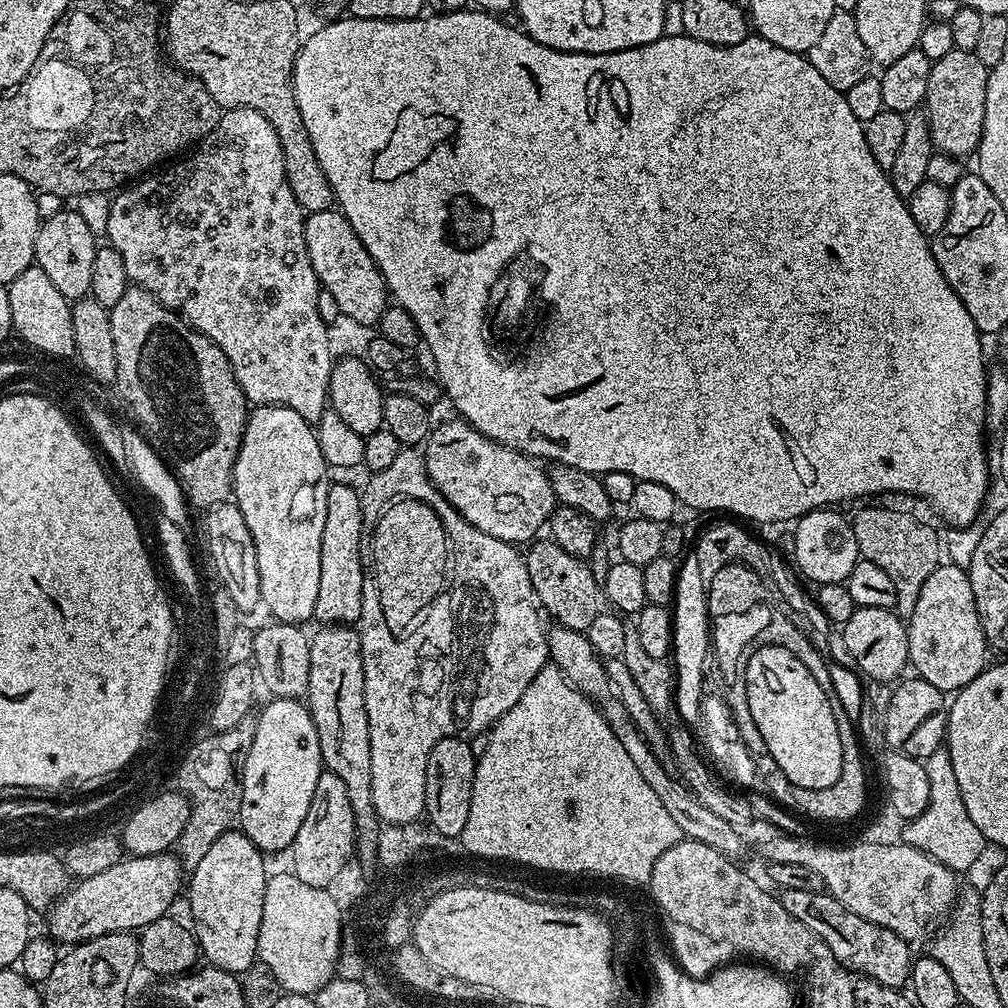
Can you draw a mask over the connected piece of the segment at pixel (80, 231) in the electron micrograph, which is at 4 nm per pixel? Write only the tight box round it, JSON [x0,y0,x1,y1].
[35,210,98,302]

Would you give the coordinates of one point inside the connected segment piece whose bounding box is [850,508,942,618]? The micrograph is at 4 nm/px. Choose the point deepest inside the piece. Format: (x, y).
(908, 551)

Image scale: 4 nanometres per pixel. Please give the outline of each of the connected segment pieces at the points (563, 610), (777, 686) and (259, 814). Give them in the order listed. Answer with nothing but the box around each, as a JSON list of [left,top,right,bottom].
[[524,538,602,633],[744,642,843,790],[238,698,322,853]]

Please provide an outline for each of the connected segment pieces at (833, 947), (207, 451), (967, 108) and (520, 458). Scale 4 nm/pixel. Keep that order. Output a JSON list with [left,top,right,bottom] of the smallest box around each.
[[779,889,914,990],[108,286,250,510],[922,49,990,158],[422,418,558,546]]

